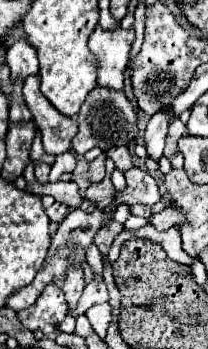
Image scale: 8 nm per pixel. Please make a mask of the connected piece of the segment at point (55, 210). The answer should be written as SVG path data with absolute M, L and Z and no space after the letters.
M53 203L49 209L47 209L47 215L49 215L49 219L51 221L55 221L55 223L61 223L63 219L65 219L65 215L67 215L67 205L63 205L63 203Z

